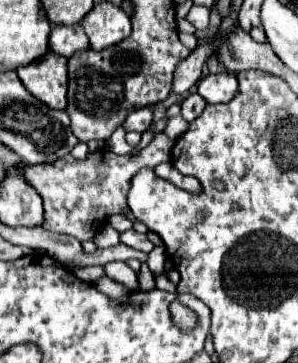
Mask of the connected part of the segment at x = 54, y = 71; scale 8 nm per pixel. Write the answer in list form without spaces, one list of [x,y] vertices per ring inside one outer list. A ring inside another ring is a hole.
[[[47,53],[47,59],[25,65],[17,71],[27,91],[53,109],[67,107],[67,59]]]

